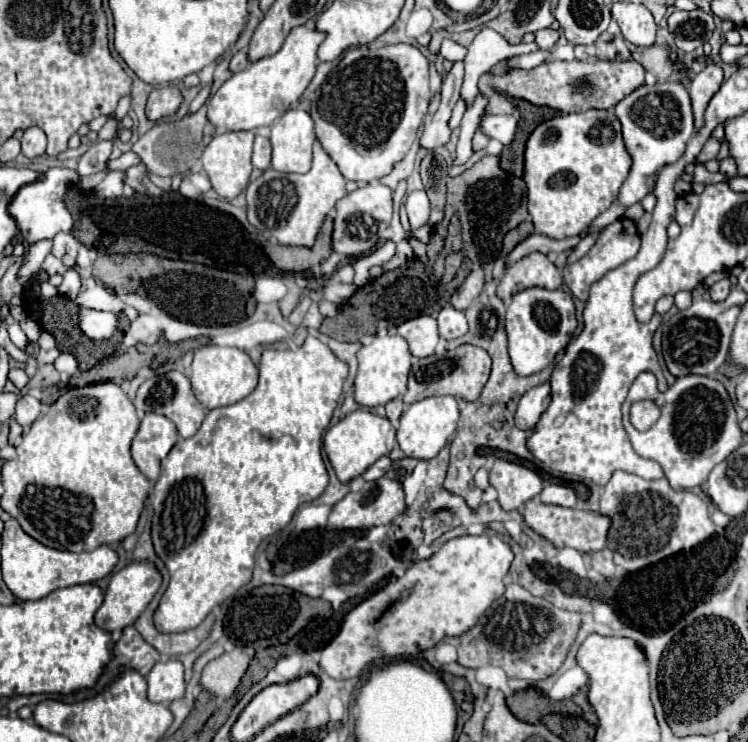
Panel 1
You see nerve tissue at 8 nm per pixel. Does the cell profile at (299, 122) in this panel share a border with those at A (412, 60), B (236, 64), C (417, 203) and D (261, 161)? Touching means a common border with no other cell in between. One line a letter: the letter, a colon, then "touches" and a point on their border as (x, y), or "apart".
A: touches (313, 125)
B: apart
C: apart
D: touches (271, 148)

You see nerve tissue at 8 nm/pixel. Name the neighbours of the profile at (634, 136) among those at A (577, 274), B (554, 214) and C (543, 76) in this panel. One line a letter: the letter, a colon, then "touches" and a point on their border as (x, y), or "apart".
A: touches (613, 221)
B: touches (623, 181)
C: touches (625, 96)

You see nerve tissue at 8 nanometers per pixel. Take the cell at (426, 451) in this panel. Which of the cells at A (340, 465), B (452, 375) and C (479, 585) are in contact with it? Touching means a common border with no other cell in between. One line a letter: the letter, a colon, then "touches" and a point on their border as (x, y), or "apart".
A: touches (395, 438)
B: touches (430, 396)
C: apart

